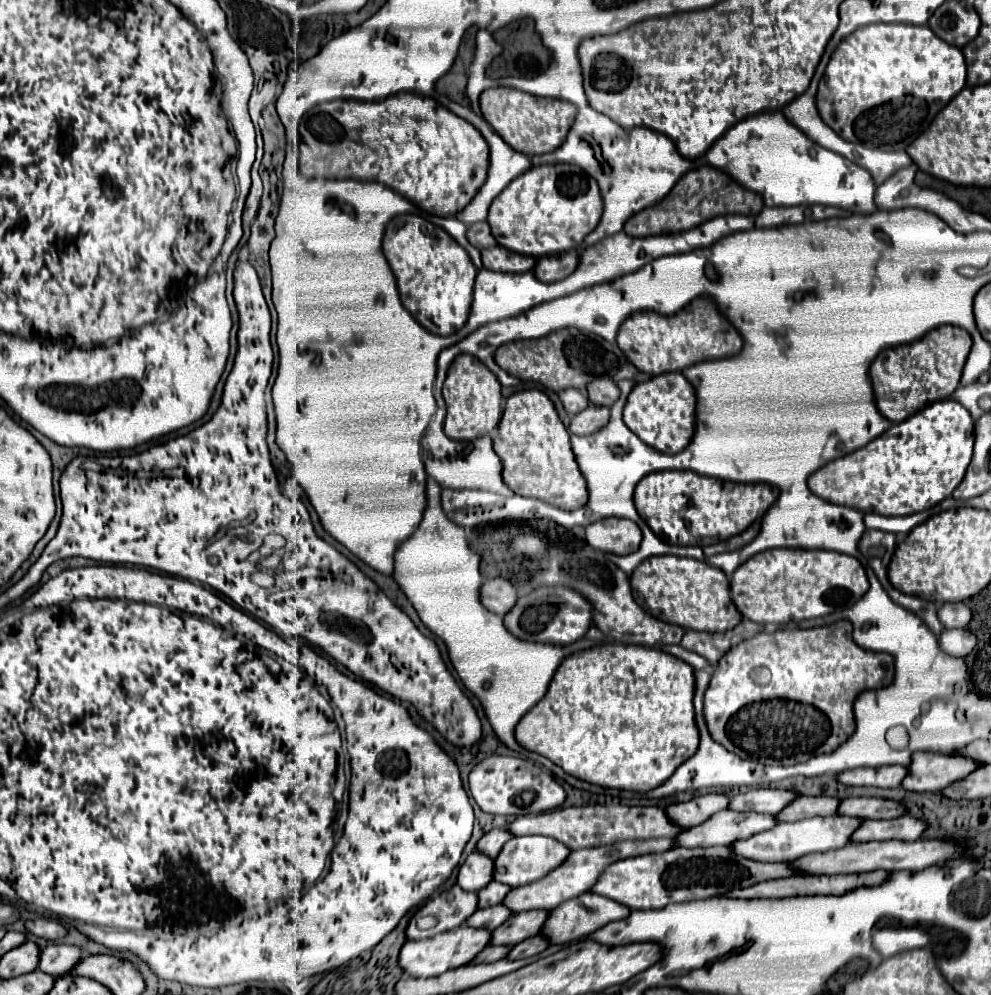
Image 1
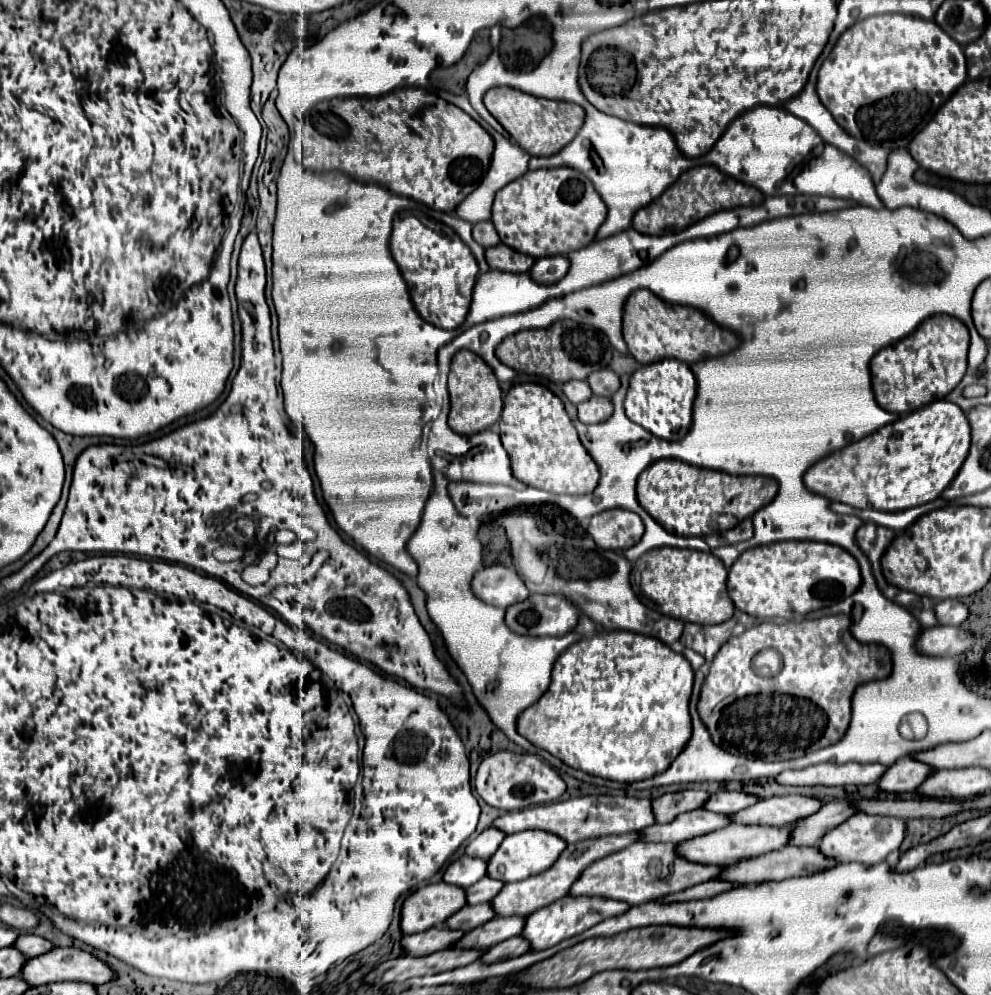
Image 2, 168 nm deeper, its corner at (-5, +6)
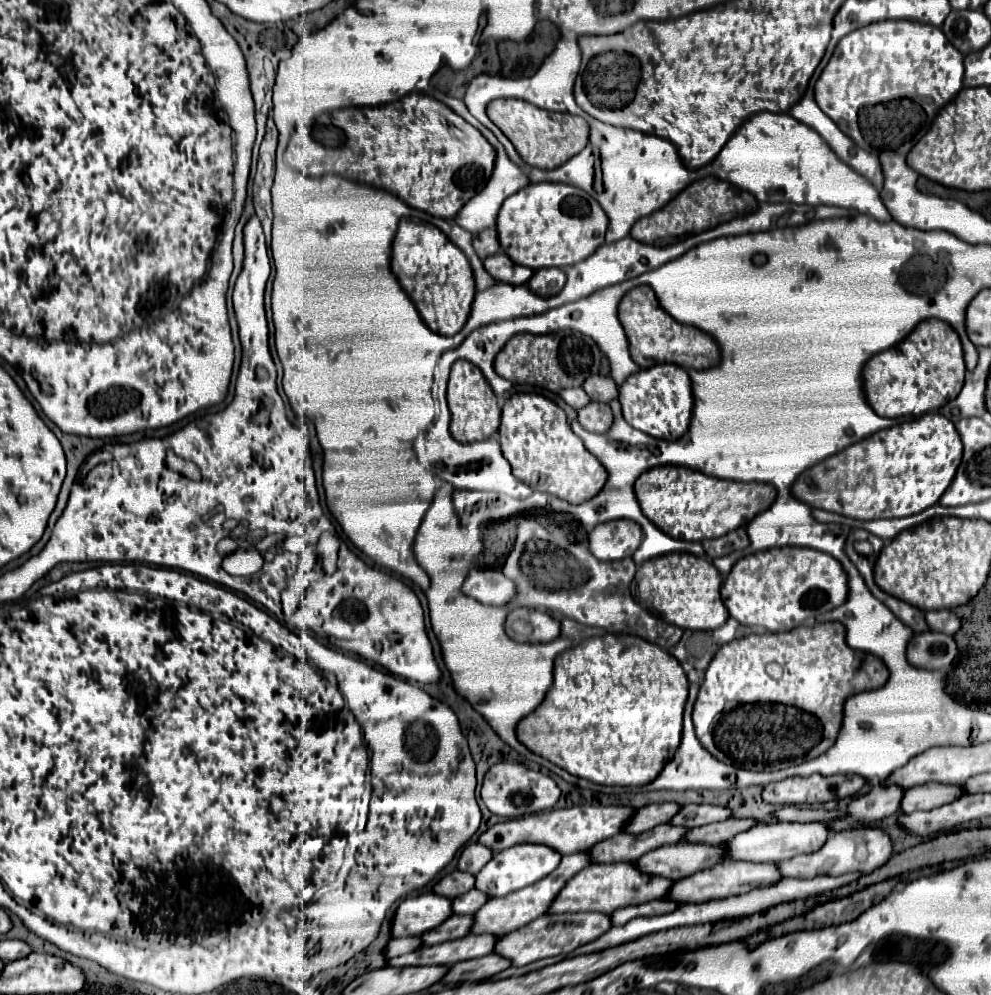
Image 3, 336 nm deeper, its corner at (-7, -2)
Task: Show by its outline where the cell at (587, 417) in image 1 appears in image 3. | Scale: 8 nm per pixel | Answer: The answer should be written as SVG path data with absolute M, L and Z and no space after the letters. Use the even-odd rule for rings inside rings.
M589 403L579 413L579 423L591 433L607 433L613 425L613 413L607 403Z

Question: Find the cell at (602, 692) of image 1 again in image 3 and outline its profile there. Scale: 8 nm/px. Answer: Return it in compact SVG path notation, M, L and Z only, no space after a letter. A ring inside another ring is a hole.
M623 633L589 637L555 659L551 691L547 691L543 703L517 725L517 739L533 753L575 777L599 785L647 785L659 775L665 763L673 759L679 747L687 689L689 681L679 661L655 643Z

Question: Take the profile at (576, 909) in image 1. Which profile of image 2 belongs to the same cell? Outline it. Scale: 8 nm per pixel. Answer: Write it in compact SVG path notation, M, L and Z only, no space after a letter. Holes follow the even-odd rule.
M567 895L565 899L559 899L557 903L551 903L549 907L543 907L541 911L535 911L533 915L527 917L525 923L525 939L529 939L529 943L533 943L533 949L541 951L541 949L549 949L565 939L571 939L583 931L587 931L589 927L601 923L603 919L615 917L615 915L623 915L631 905L625 901L615 901L615 899L607 899L607 897L571 897Z

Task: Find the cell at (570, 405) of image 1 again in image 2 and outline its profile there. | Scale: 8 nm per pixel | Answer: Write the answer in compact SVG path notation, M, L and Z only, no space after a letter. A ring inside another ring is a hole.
M567 381L563 385L563 393L573 405L579 405L581 401L587 401L593 395L593 391L591 391L587 381Z

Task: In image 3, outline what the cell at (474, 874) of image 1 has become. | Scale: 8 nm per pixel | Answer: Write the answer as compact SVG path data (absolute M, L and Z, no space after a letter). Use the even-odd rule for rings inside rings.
M453 871L449 875L445 875L439 883L433 885L433 893L447 897L447 899L455 899L467 891L471 891L475 887L475 877L461 873L461 871Z

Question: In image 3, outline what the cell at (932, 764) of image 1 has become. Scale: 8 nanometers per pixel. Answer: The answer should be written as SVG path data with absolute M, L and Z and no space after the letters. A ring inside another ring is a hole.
M875 785L867 795L857 797L847 805L847 815L857 819L859 823L881 821L897 811L901 797L903 797L903 789L897 785L893 787Z

